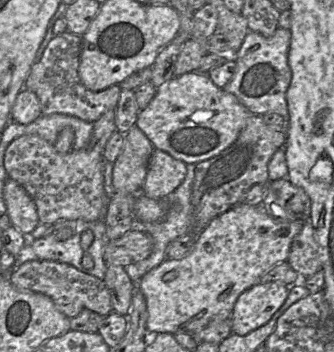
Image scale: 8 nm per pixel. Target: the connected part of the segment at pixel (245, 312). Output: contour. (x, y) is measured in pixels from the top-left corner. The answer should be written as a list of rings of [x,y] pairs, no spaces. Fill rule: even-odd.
[[[281,282],[260,283],[245,290],[232,309],[232,333],[244,336],[265,325],[288,294],[287,286]]]

